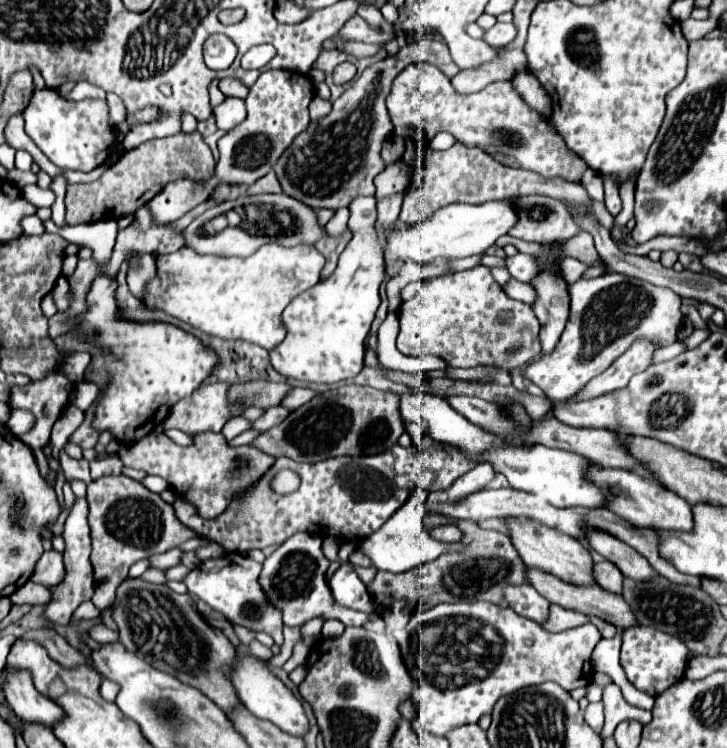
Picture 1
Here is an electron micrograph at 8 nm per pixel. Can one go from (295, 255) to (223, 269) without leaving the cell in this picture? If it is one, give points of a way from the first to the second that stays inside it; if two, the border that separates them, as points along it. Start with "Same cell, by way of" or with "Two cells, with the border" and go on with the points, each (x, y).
Same cell, by way of (258, 262)

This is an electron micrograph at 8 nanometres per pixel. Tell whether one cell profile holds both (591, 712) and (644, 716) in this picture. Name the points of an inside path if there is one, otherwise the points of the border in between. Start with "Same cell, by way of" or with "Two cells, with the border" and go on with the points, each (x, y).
Two cells, with the border (601, 735), (601, 731), (603, 730), (605, 722), (605, 714), (602, 701)

